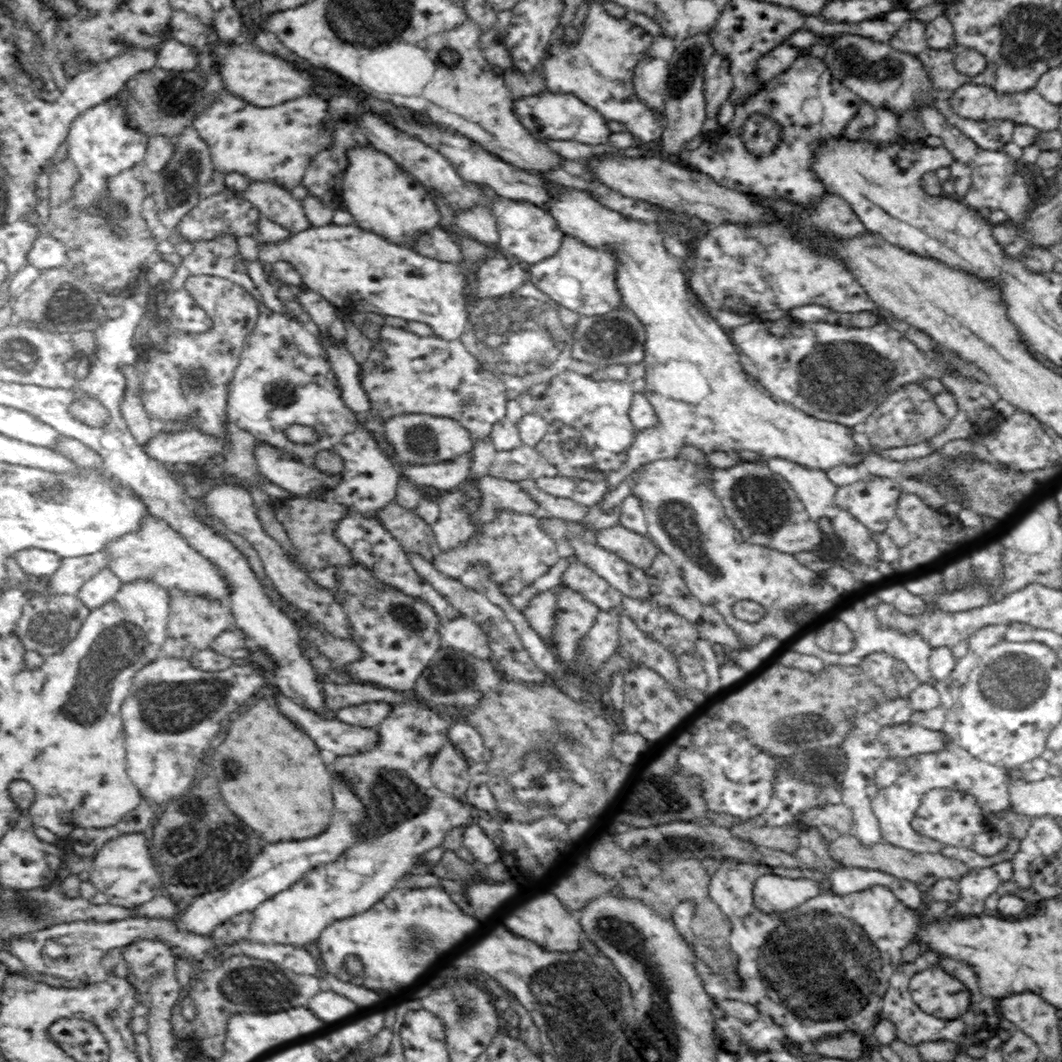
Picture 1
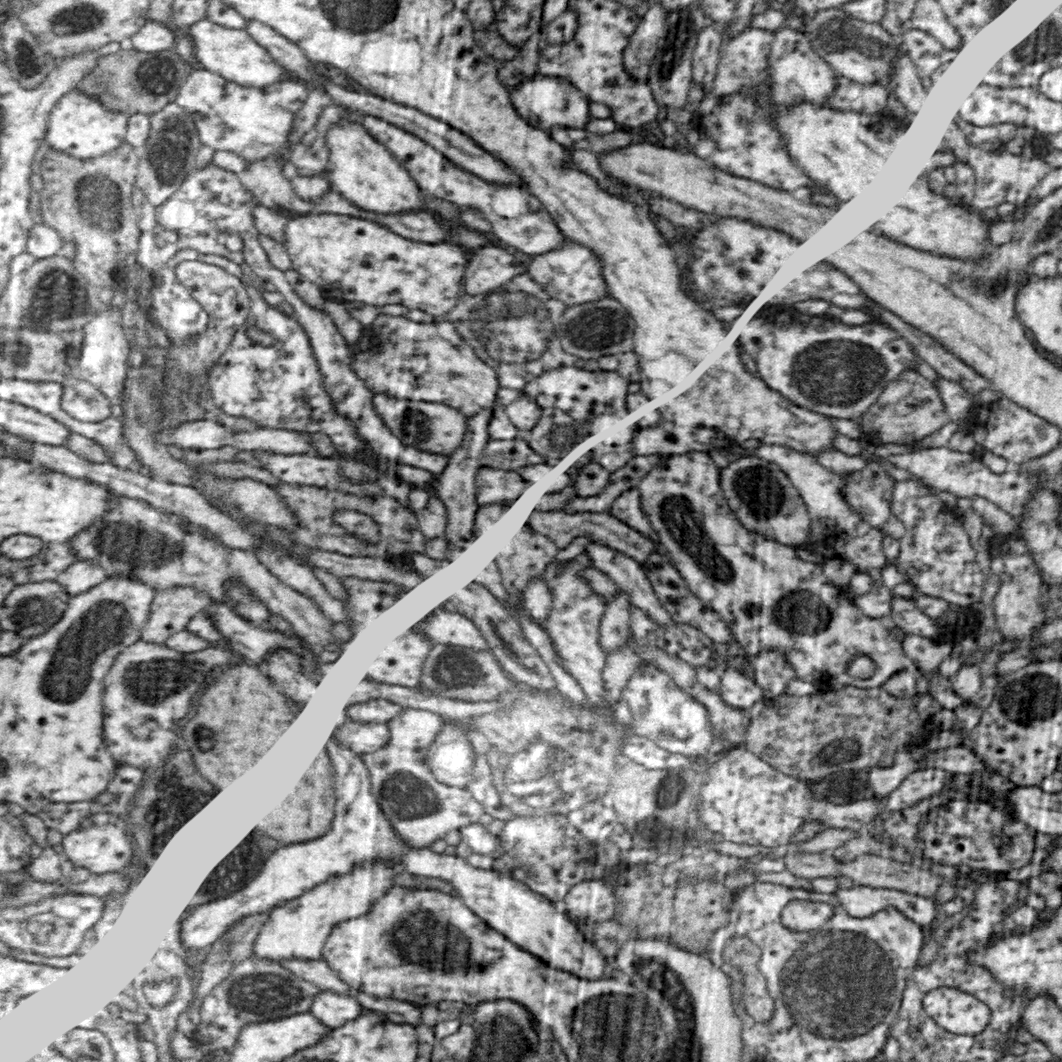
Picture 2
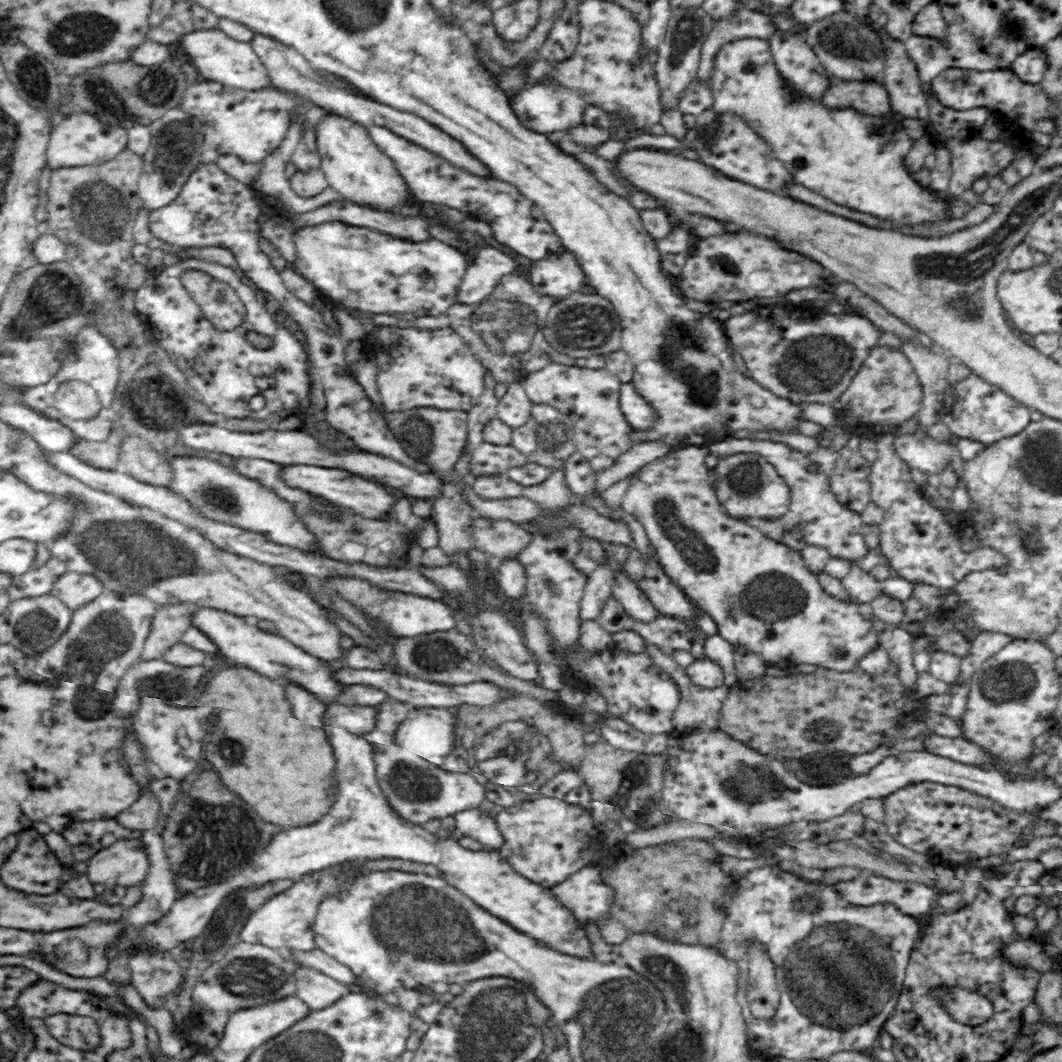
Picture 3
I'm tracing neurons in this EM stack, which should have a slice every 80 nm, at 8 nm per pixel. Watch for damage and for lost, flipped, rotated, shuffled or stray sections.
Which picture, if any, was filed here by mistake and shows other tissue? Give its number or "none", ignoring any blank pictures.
none

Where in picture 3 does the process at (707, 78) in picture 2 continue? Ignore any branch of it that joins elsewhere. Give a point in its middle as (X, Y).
(749, 24)

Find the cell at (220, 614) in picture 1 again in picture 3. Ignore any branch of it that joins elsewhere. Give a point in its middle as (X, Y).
(169, 622)

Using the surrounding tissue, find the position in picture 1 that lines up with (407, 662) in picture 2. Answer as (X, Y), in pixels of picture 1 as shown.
(406, 664)

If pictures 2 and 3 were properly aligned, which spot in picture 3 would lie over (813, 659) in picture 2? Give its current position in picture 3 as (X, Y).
(787, 642)

